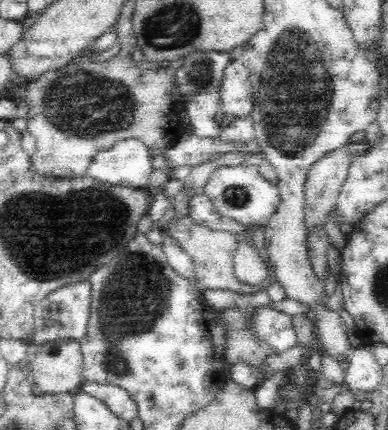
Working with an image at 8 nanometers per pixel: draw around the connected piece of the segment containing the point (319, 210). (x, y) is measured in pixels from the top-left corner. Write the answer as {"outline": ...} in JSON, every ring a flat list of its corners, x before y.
{"outline":[[348,144,327,150,306,169,303,182,304,221,311,225,324,225,334,209,335,200,347,179,352,159]]}

